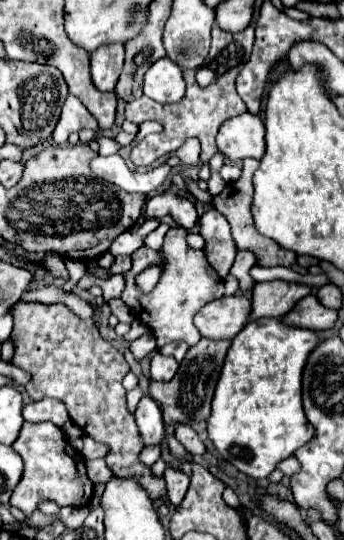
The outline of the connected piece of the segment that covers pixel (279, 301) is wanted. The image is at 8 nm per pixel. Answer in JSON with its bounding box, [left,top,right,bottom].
[249,280,311,320]

